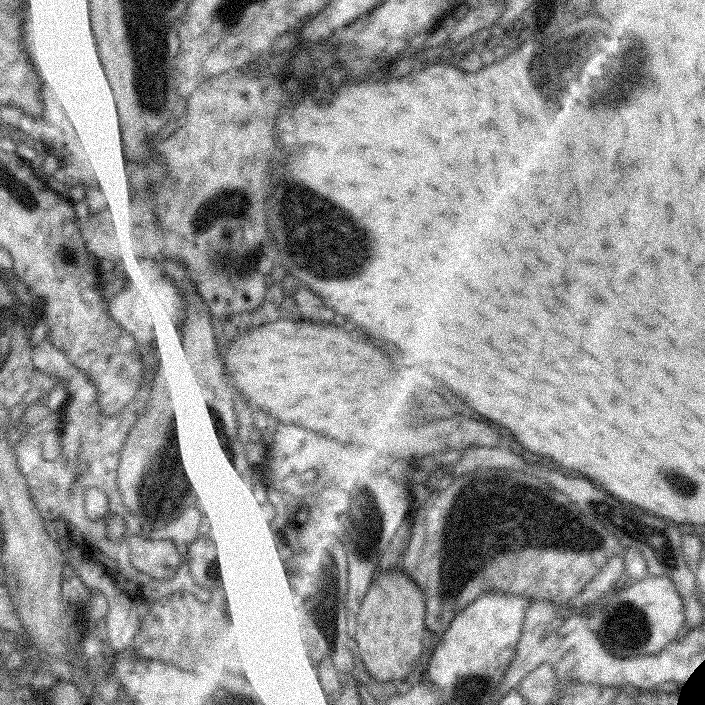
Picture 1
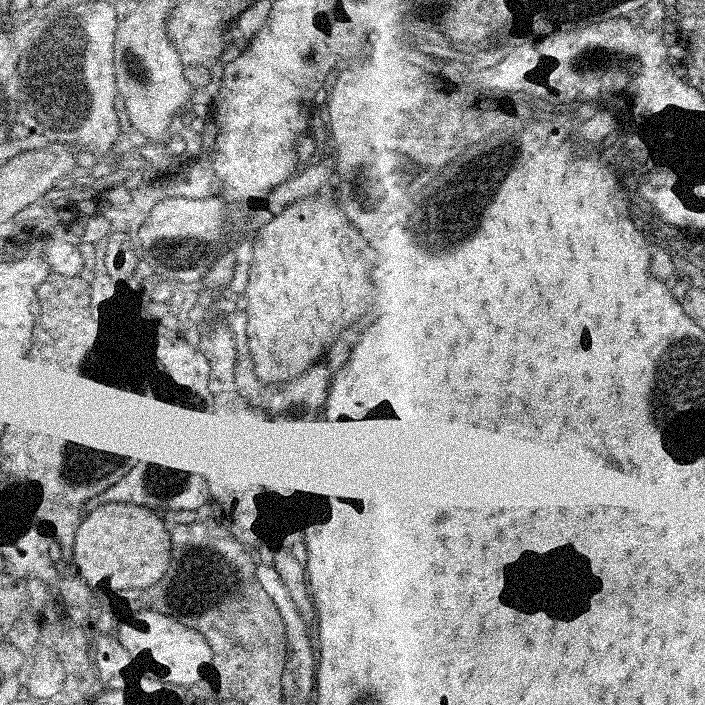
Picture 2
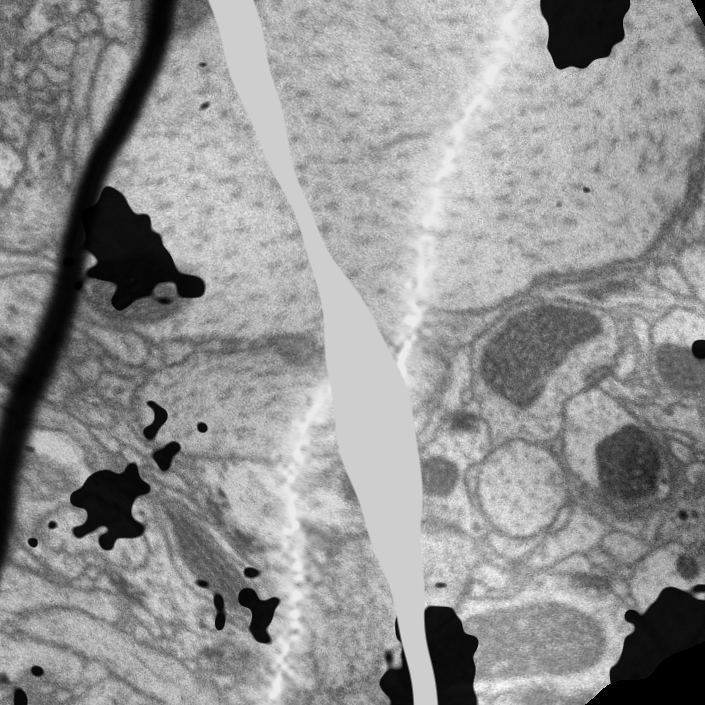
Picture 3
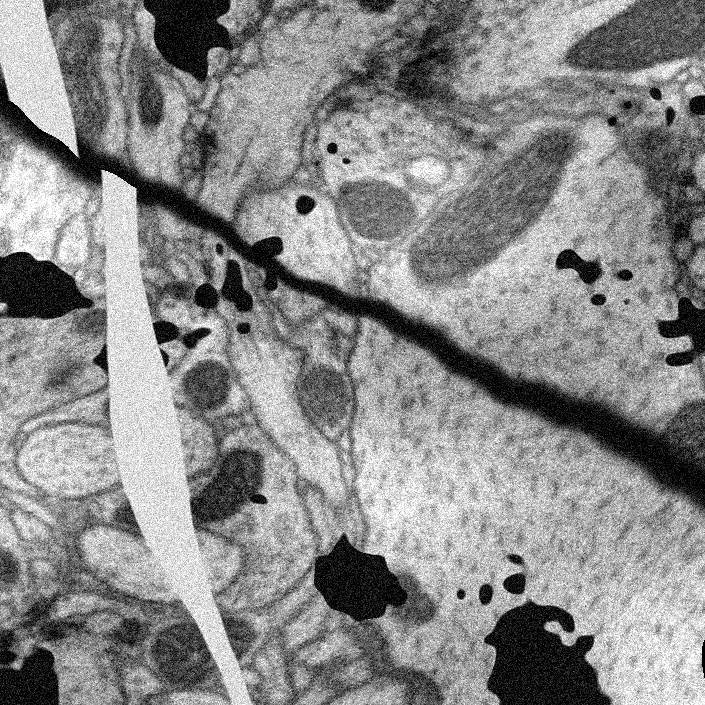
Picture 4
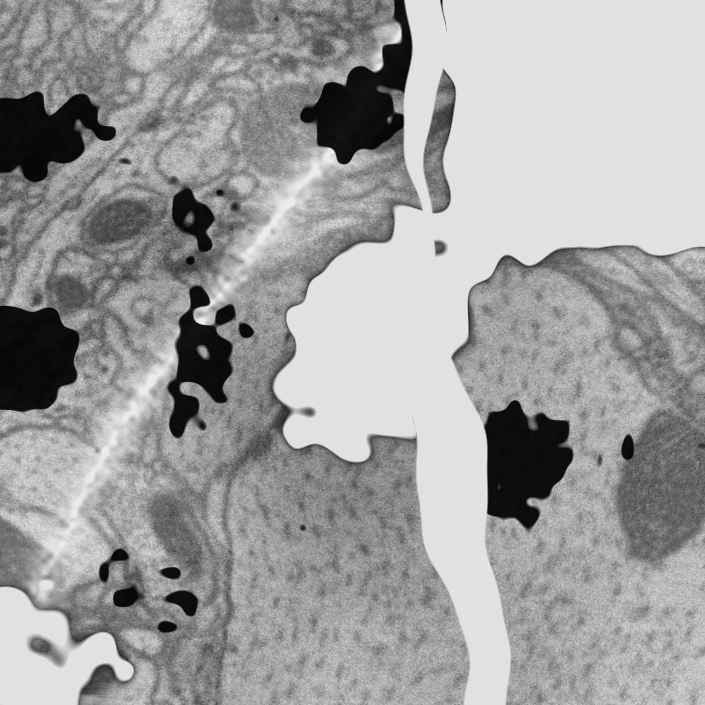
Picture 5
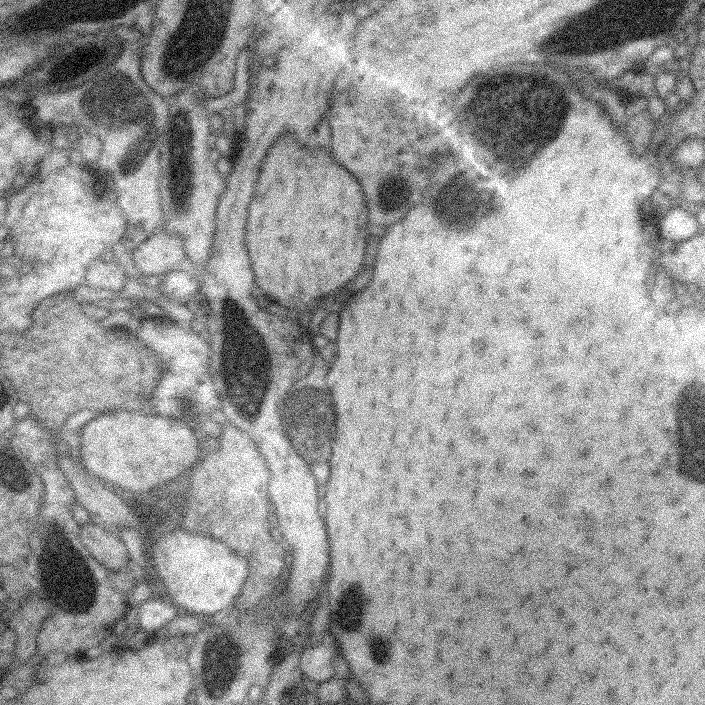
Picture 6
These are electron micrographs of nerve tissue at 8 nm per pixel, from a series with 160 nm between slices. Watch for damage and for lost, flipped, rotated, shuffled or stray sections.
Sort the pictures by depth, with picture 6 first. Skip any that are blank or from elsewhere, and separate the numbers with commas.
6, 4, 2, 1, 3, 5

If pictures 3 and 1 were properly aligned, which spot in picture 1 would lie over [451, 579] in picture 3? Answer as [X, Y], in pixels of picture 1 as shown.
[315, 631]

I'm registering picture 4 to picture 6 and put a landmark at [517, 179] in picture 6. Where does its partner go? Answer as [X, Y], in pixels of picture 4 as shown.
[544, 202]

